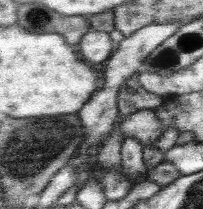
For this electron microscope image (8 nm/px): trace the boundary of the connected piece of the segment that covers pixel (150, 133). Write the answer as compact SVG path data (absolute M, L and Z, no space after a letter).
M142 109L125 116L121 128L125 138L135 138L143 147L147 144L154 145L163 133L161 120L154 109Z

